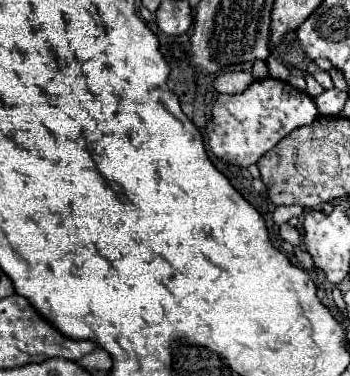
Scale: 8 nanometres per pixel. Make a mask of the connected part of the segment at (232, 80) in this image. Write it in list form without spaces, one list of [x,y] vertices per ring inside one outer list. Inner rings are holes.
[[[228,72],[214,80],[214,86],[222,94],[240,94],[254,82],[254,76],[248,72]]]

